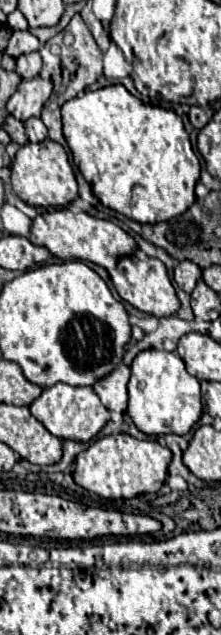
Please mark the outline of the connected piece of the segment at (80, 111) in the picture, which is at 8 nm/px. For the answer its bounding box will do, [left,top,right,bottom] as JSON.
[62,85,200,223]

